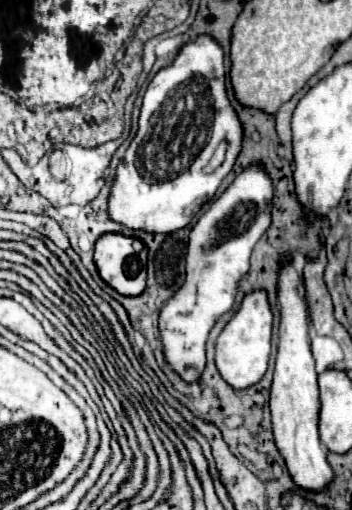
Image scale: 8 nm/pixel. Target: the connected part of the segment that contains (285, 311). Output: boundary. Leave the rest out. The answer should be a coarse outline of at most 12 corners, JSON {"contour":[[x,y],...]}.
{"contour":[[292,264],[278,280],[274,440],[296,486],[332,480],[318,438],[306,298]]}

